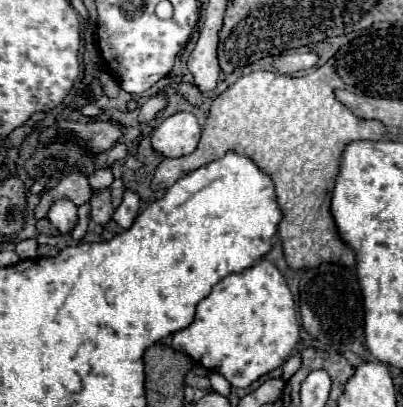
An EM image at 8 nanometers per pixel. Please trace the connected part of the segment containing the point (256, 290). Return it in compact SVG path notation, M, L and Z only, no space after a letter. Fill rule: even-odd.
M260 259L254 267L224 277L206 301L210 301L210 317L202 321L200 301L194 321L172 335L172 347L224 375L232 387L248 387L294 353L300 339L294 299L282 273L270 261Z

